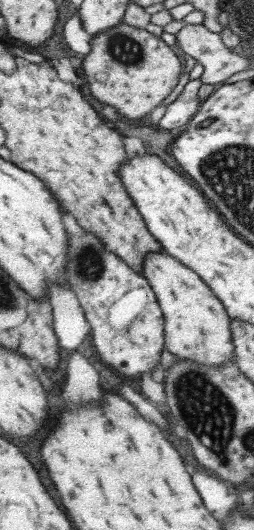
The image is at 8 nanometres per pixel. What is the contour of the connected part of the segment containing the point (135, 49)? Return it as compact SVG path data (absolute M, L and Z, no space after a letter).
M124 23L104 29L89 39L90 52L82 58L84 82L88 84L88 92L113 106L119 118L139 119L172 92L177 84L180 62L176 54L160 37L155 37L143 28L136 28Z

